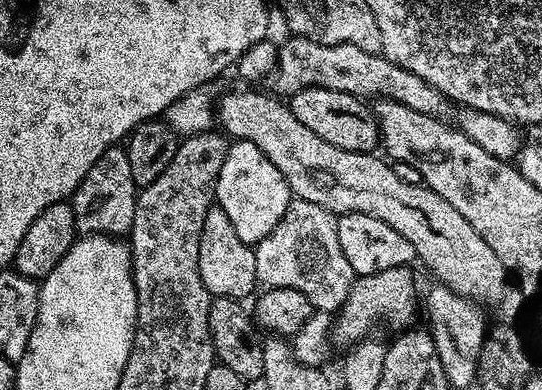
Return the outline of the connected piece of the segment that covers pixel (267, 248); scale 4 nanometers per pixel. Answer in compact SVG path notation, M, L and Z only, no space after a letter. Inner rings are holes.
M290 198L287 213L283 213L279 225L275 225L275 229L271 229L271 233L267 233L267 237L263 237L263 241L259 241L253 247L258 284L265 289L271 287L299 289L299 293L303 293L303 297L311 301L314 309L335 313L343 305L355 278L351 261L343 257L343 248L339 246L337 221L338 216L332 215L319 205L311 205L311 201Z

